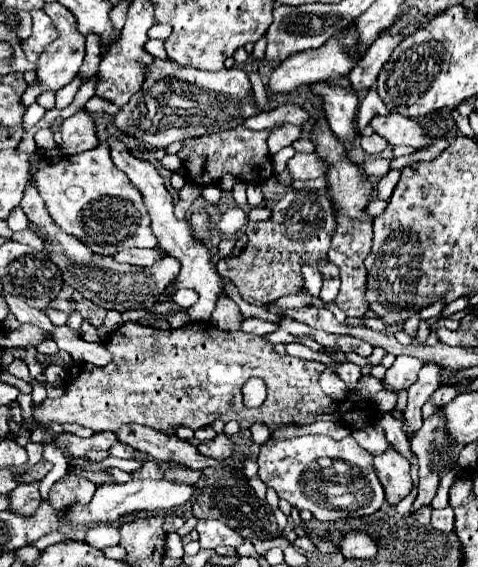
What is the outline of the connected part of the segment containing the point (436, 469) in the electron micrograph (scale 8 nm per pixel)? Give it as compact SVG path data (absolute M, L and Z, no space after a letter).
M440 410L424 420L422 428L416 432L416 436L412 436L410 446L420 462L418 496L414 502L416 512L420 506L432 502L440 478L454 466L462 446L448 440L444 434L444 416Z

